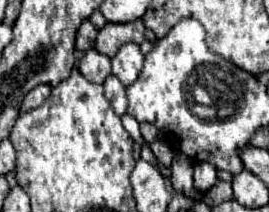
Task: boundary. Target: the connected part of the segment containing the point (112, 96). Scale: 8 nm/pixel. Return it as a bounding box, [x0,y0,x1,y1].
[103,75,127,117]

